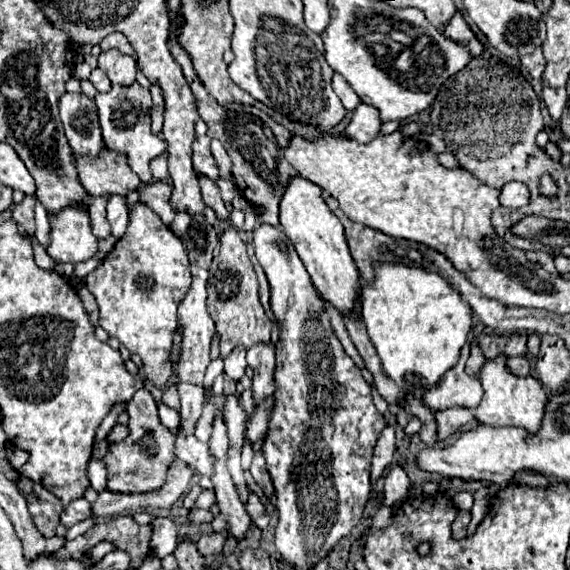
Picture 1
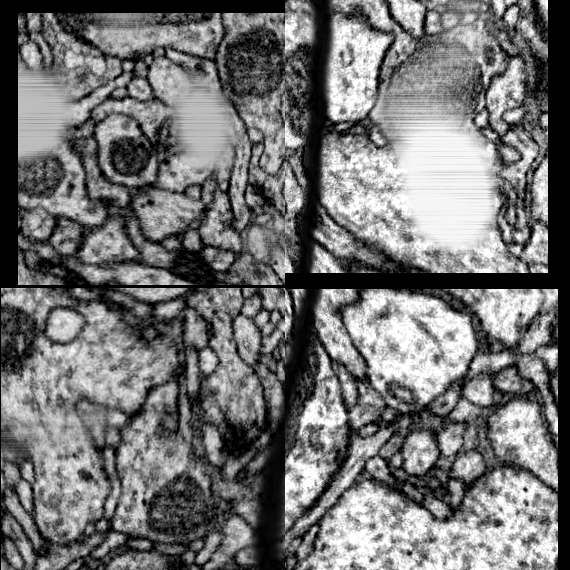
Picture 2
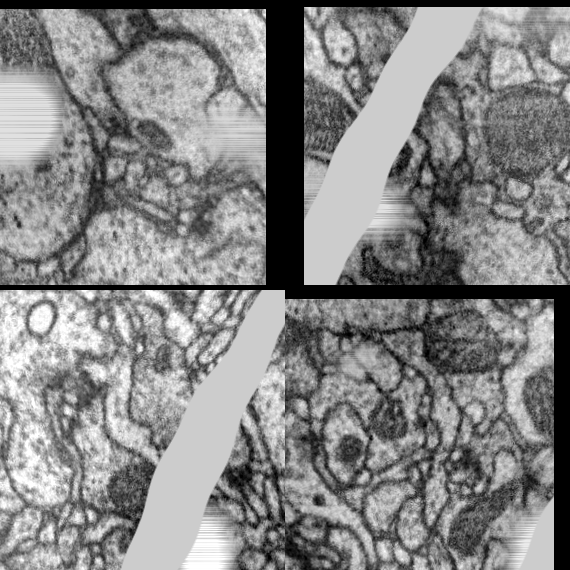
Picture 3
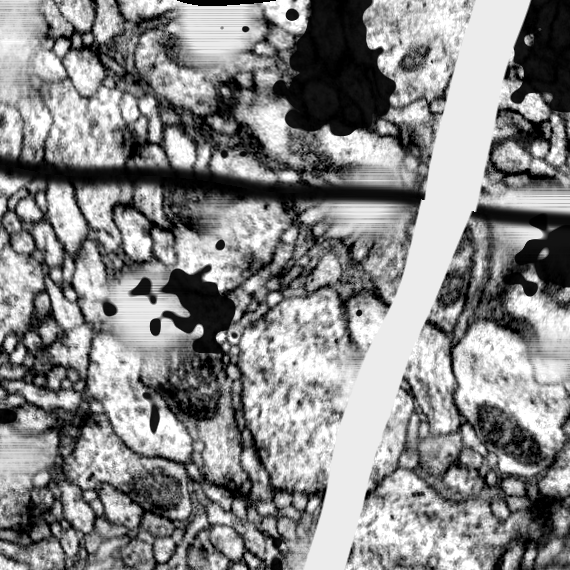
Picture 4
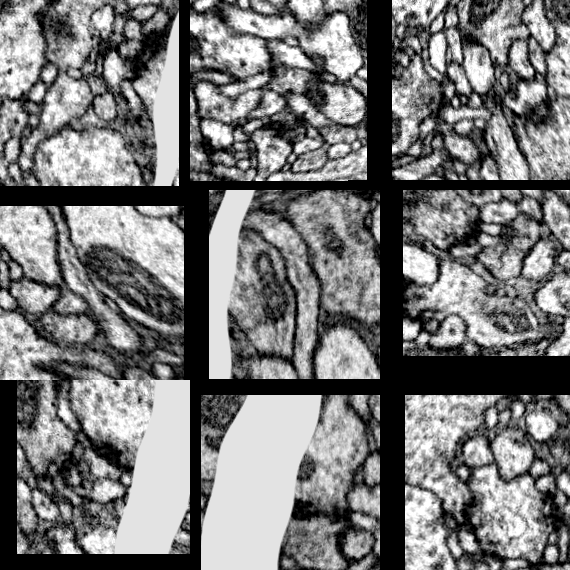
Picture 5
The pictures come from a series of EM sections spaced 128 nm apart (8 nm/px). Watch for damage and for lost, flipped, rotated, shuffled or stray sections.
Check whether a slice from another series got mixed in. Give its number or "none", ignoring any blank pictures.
none

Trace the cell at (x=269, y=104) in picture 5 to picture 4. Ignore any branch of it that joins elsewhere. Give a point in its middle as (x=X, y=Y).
(x=118, y=510)

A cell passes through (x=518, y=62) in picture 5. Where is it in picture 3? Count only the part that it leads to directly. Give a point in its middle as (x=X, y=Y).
(x=411, y=530)

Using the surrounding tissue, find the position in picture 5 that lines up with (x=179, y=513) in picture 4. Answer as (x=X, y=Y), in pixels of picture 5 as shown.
(x=354, y=123)

